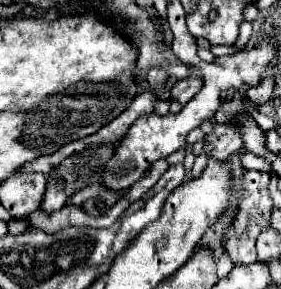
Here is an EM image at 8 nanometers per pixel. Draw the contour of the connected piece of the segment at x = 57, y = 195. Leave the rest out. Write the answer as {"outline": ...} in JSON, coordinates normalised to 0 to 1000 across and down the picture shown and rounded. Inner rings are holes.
{"outline":[[[171,623],[171,657],[164,657],[164,678],[149,699],[149,734],[164,734],[164,740],[199,734],[228,713],[228,699],[235,699],[235,671],[221,664],[221,637],[199,623]]]}

